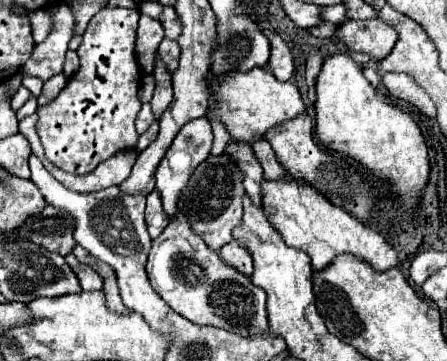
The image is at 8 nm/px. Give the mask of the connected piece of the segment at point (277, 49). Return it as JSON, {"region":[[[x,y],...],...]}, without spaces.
{"region":[[[264,30],[264,34],[270,40],[270,48],[272,48],[272,54],[268,60],[272,74],[282,82],[290,80],[294,76],[294,60],[288,44],[274,30]]]}

